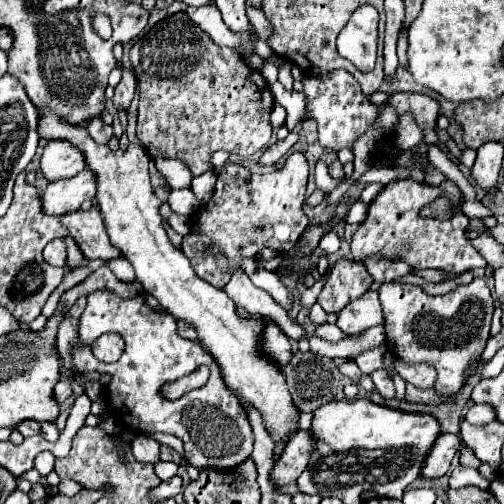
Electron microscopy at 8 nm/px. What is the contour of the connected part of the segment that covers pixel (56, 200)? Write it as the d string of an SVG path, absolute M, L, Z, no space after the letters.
M84 169L72 179L50 183L42 195L42 211L46 215L60 217L78 211L80 205L88 199L94 199L94 195L94 175Z

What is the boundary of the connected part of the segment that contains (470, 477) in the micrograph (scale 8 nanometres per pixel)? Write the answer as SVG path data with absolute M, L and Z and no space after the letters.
M458 465L448 477L448 487L460 489L460 487L466 487L466 485L474 485L474 487L480 487L480 489L486 491L490 487L490 481L484 475L480 475L478 469L466 469L466 467Z

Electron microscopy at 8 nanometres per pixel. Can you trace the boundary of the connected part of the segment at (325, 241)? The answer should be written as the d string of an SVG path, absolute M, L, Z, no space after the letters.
M333 231L326 234L319 243L320 247L326 255L336 252L340 246L340 239Z

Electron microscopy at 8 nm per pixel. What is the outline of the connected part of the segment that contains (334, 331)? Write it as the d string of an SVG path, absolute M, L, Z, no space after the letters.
M324 323L324 325L318 325L312 335L324 339L324 341L332 341L332 343L338 343L342 339L346 339L346 335L336 327L336 325L330 325L330 323Z

